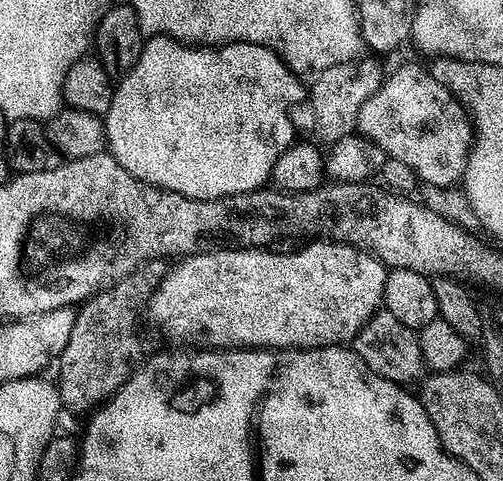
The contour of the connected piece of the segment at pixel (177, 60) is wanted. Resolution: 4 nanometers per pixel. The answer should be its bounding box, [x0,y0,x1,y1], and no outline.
[105,35,305,199]

